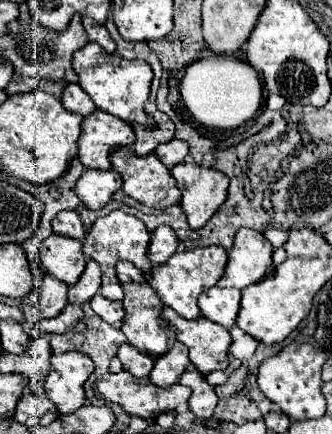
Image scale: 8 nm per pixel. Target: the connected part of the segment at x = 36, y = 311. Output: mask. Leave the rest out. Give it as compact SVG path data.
M45 275L43 285L39 285L23 301L23 311L27 319L35 325L37 319L49 319L59 315L67 305L67 289L69 289L67 283L53 279L51 275Z

